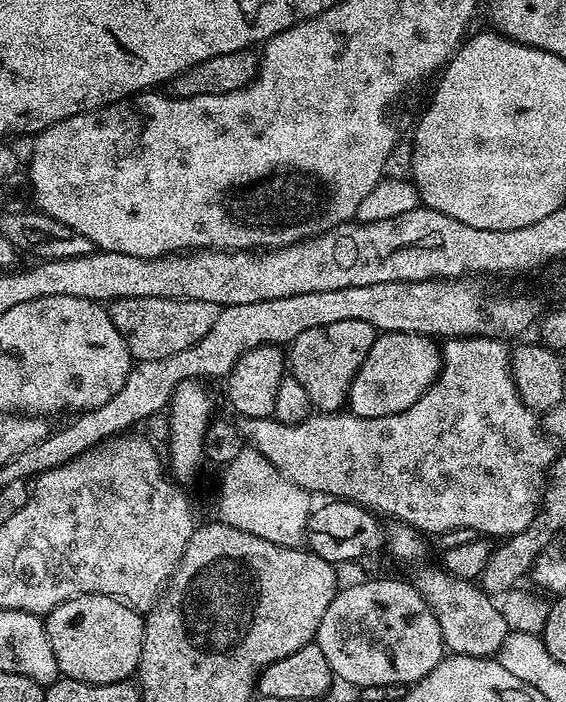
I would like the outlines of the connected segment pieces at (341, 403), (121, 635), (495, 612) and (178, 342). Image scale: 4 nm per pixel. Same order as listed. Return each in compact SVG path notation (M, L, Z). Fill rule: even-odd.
M362 320L330 322L330 326L314 326L314 330L306 330L302 334L298 334L298 338L290 345L290 372L306 390L313 409L322 412L339 412L345 407L350 386L354 382L366 354L372 351L377 335L377 329L373 327L372 323Z
M90 594L89 596L79 596L78 598L70 598L66 602L62 602L51 612L47 613L46 623L48 625L48 637L50 644L54 650L54 656L57 658L57 666L59 671L65 677L74 680L85 680L88 684L118 684L129 679L131 672L135 673L140 667L140 659L142 658L142 648L144 642L144 622L145 617L141 615L137 609L130 604L125 604L123 600L114 596L99 596L98 594Z
M440 568L431 572L428 588L429 604L439 618L447 649L457 656L495 657L510 633L495 599L477 583L458 579Z
M149 298L139 301L136 313L132 320L142 327L133 336L127 337L129 348L132 349L137 361L154 359L159 356L177 354L178 351L186 350L206 334L210 334L210 326L218 322L222 311L221 305L202 300L158 300ZM152 312L152 320L148 315ZM149 327L149 328L148 328Z

